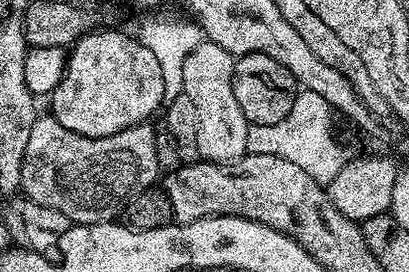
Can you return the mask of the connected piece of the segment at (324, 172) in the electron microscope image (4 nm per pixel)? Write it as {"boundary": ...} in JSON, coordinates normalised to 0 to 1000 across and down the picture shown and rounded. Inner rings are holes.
{"boundary":[[[748,331],[724,335],[716,404],[687,434],[687,449],[667,449],[667,463],[614,460],[604,511],[604,555],[611,566],[677,566],[677,581],[697,581],[746,625],[756,654],[785,680],[807,676],[812,654],[834,625],[844,596],[839,544],[819,518],[819,471],[809,460],[814,404],[785,360],[785,346],[765,346]]]}

